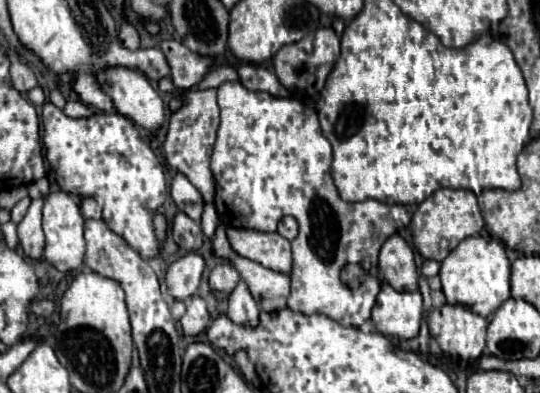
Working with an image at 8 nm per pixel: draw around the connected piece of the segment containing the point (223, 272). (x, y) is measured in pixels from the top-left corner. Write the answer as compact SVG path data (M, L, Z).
M219 263L211 275L209 275L209 285L215 289L215 291L223 291L223 293L231 293L237 283L239 283L239 273L237 269L231 265L231 263Z

